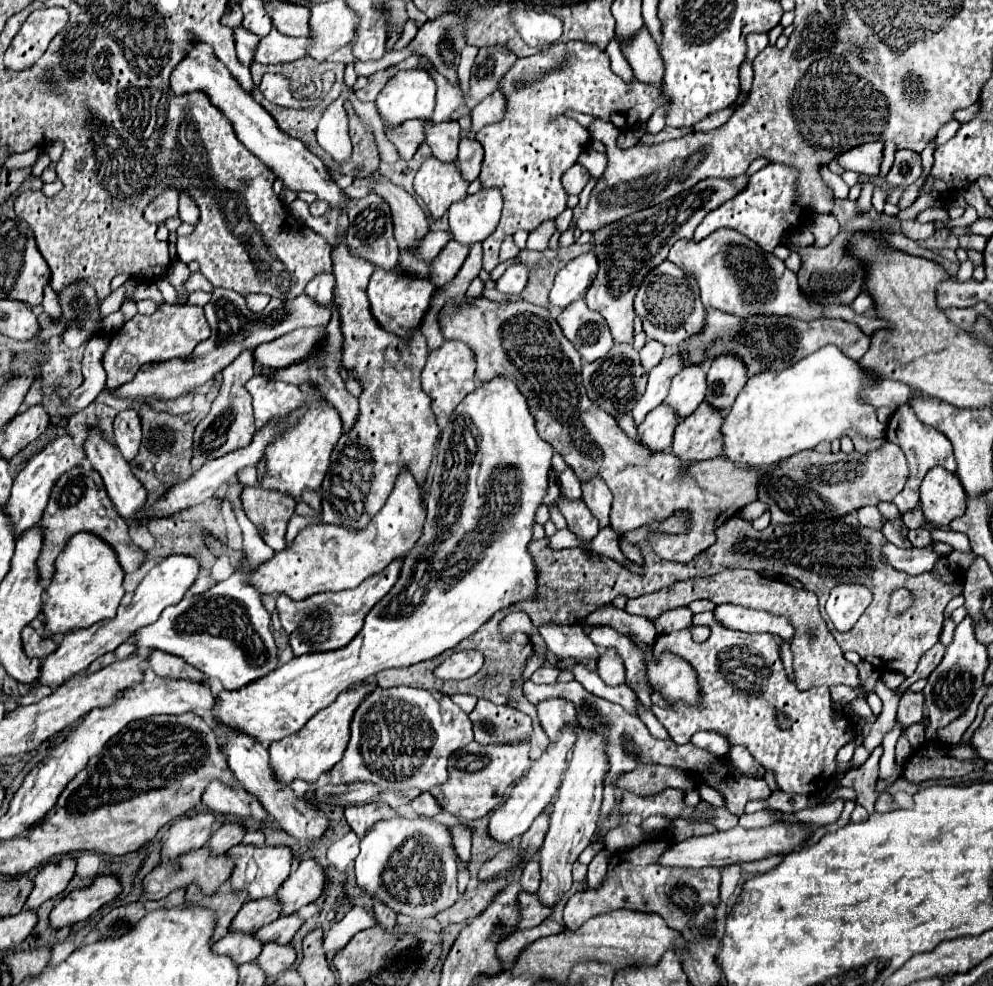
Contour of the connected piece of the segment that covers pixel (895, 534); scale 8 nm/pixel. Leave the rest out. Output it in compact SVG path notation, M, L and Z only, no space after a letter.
M900 519L886 521L882 529L884 529L886 539L890 539L890 543L894 543L898 547L910 547L910 541L904 539L904 527L900 527Z

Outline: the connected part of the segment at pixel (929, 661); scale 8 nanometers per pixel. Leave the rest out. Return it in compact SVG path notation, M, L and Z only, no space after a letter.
M937 642L921 657L915 673L912 676L907 677L898 689L894 689L894 693L904 693L904 691L916 681L927 679L930 673L940 664L945 652L946 647L940 642Z

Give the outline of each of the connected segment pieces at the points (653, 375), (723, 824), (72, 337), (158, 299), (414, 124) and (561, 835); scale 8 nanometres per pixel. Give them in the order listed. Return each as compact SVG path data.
M678 349L676 353L664 357L648 375L648 385L646 385L646 393L642 395L642 399L638 401L638 405L632 409L634 421L636 425L640 425L646 417L648 411L652 411L656 405L660 405L666 399L666 393L670 389L670 381L674 379L676 373L680 373L680 369L684 367L686 359L682 357L682 349Z
M714 809L714 821L712 821L712 825L716 825L720 831L736 827L736 823L738 823L738 817L732 815L728 809Z
M74 283L58 293L62 305L62 321L66 323L64 343L70 349L78 349L84 341L96 335L100 315L98 315L98 301L94 287L86 283Z
M138 285L136 291L134 291L132 301L140 301L140 299L154 299L156 305L162 305L162 303L164 303L162 293L158 291L156 285Z
M406 121L406 125L400 127L400 135L388 135L386 137L394 143L400 159L412 159L418 145L424 141L424 123L422 121Z
M584 729L578 735L578 741L574 745L572 761L560 783L558 797L552 803L550 829L538 851L542 881L536 895L538 899L542 899L542 905L554 907L564 897L564 893L568 893L572 887L572 865L578 859L578 855L592 843L596 831L596 819L600 813L606 769L608 769L608 757L604 751L604 737Z

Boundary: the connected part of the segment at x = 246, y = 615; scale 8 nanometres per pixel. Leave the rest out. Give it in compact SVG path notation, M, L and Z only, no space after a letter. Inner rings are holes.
M240 483L228 485L226 499L232 505L238 525L242 527L244 533L244 553L246 553L244 565L236 569L236 573L232 573L230 579L220 581L206 593L188 595L178 605L166 607L154 625L146 625L146 629L138 629L138 633L133 635L137 647L141 647L142 650L160 649L182 657L192 665L198 665L198 669L211 679L209 684L212 693L216 696L223 690L240 689L250 681L274 671L278 665L276 643L270 633L270 613L264 609L258 589L250 585L254 569L266 563L274 555L274 549L268 547L258 537L254 523L246 517L242 509L240 495L242 495ZM212 633L232 633L232 639L218 637Z

